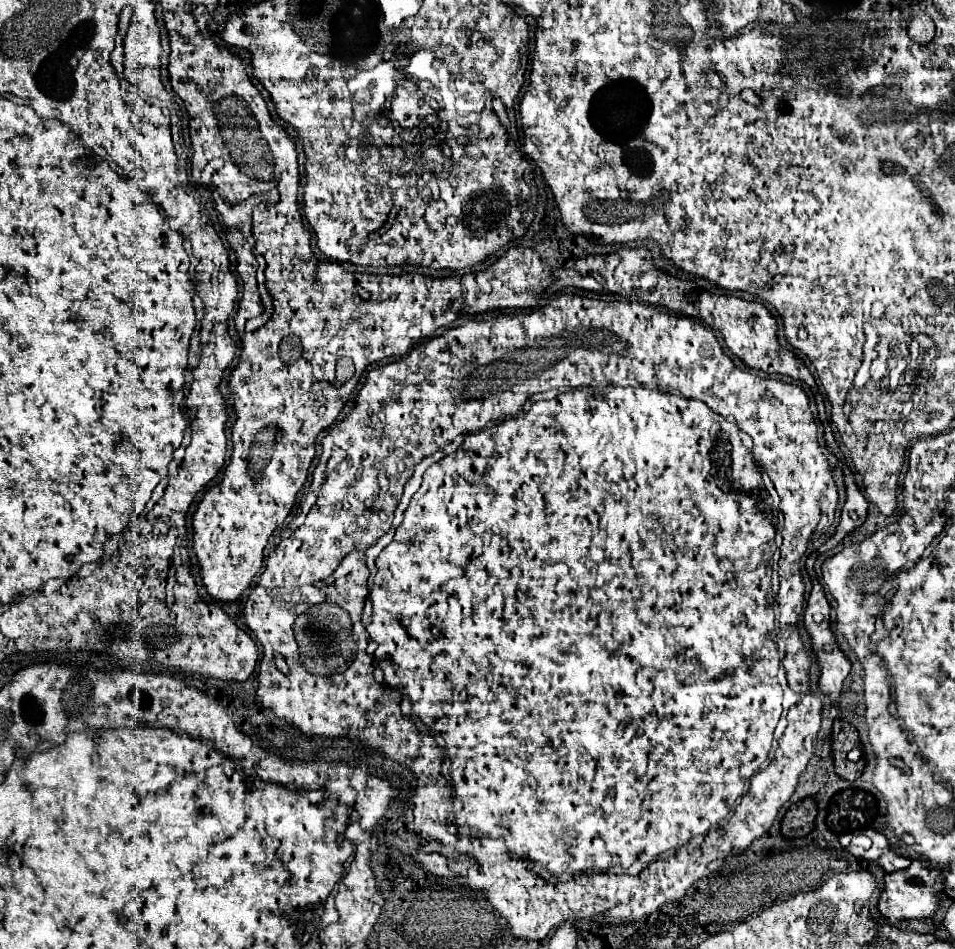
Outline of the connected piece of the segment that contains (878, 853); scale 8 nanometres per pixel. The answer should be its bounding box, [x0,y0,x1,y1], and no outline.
[841,829,911,873]

